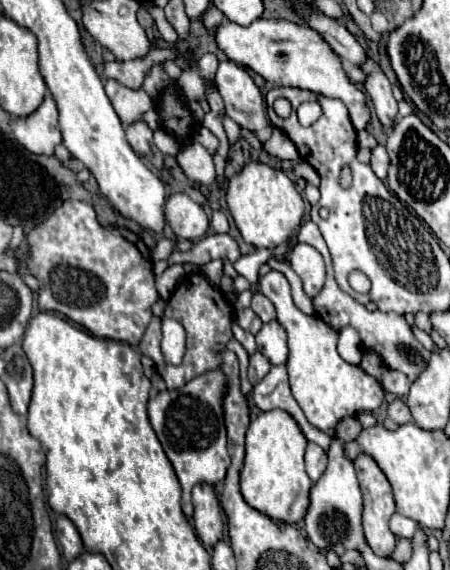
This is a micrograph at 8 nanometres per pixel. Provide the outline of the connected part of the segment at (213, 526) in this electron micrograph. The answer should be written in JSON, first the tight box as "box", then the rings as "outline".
{"box":[193,482,223,548],"outline":[[[207,482],[195,484],[193,506],[195,506],[193,522],[195,522],[197,536],[201,538],[205,548],[213,548],[215,542],[219,542],[223,536],[223,520],[219,512],[219,500],[211,484]]]}

